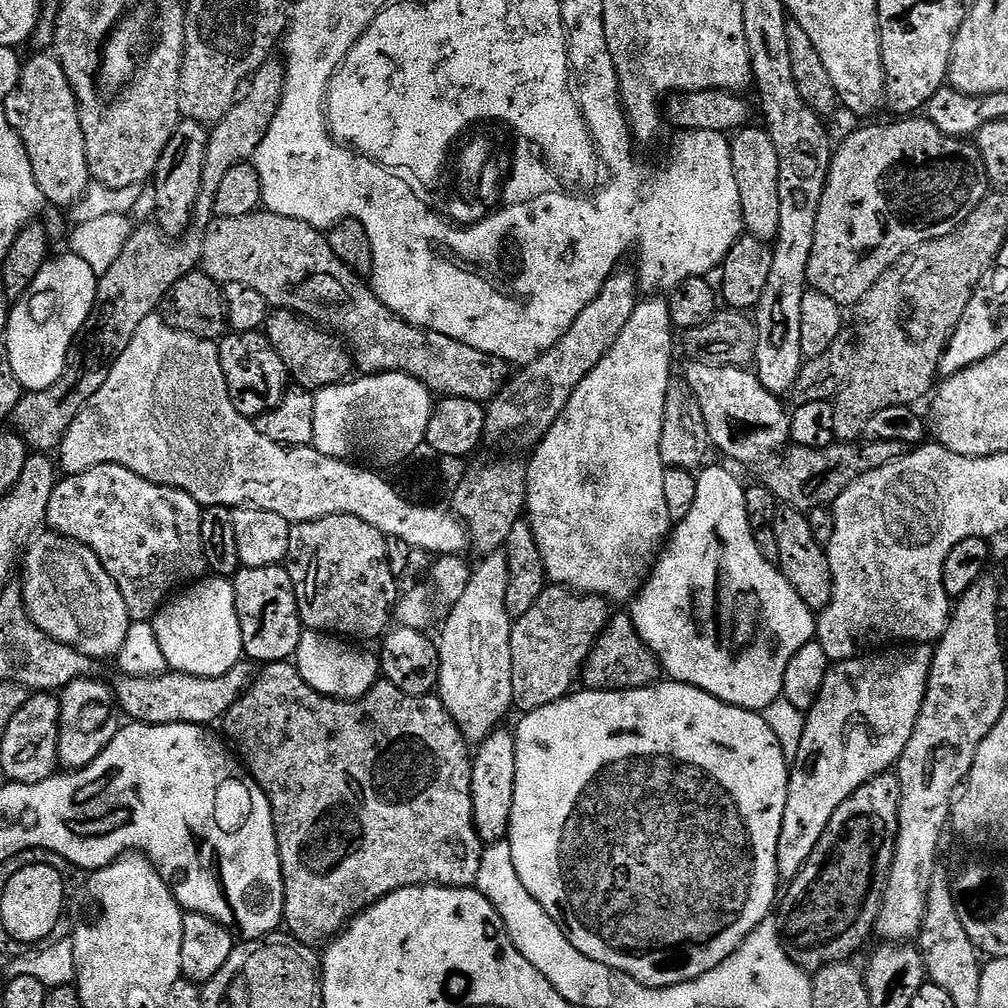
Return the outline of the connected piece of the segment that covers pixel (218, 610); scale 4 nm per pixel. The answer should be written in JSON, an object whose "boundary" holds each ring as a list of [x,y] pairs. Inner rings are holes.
{"boundary":[[[209,575],[177,591],[156,613],[151,626],[173,672],[224,676],[235,664],[241,663],[244,656],[242,626],[236,609],[236,586],[231,579],[222,576]]]}

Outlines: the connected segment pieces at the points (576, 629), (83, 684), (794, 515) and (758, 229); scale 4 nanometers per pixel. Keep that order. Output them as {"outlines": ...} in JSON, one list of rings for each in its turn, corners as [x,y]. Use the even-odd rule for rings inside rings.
{"outlines":[[[[548,586],[530,610],[514,620],[510,638],[510,662],[514,686],[512,703],[517,709],[520,708],[521,713],[533,712],[542,706],[563,700],[573,691],[572,683],[575,682],[580,667],[583,664],[585,667],[586,661],[591,657],[592,649],[596,647],[609,627],[607,626],[608,608],[610,608],[609,601],[603,596],[589,596],[573,592],[571,588],[563,586]]],[[[81,678],[70,682],[58,696],[60,701],[58,760],[68,770],[85,768],[90,762],[94,762],[94,758],[102,754],[104,745],[112,741],[122,727],[122,720],[118,715],[118,701],[113,689],[109,685],[107,688],[100,680],[92,679]]],[[[777,507],[776,516],[770,521],[771,528],[772,536],[776,539],[775,559],[781,574],[786,578],[786,582],[790,582],[790,586],[794,586],[794,594],[798,594],[802,602],[806,602],[811,612],[823,612],[832,601],[834,582],[825,545],[814,538],[814,530],[810,530],[807,515],[796,508]]],[[[745,126],[731,137],[732,161],[734,162],[734,178],[738,182],[738,194],[742,202],[744,227],[751,235],[765,242],[775,241],[780,234],[780,199],[778,198],[778,150],[771,136],[763,127]]]]}

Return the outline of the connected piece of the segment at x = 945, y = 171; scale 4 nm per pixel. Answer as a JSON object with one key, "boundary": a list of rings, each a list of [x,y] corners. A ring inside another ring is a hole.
{"boundary":[[[926,118],[904,119],[908,120],[860,128],[841,144],[839,141],[833,151],[828,181],[818,206],[818,222],[814,226],[808,284],[835,304],[855,306],[897,260],[932,239],[939,220],[956,222],[967,217],[971,209],[985,203],[984,195],[990,191],[988,171],[975,143],[967,144],[967,139],[946,135]]]}

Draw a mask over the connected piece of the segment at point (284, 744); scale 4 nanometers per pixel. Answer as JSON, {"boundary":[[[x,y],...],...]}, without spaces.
{"boundary":[[[277,662],[274,664],[263,665],[259,669],[256,681],[252,684],[252,689],[244,695],[238,702],[234,702],[232,709],[225,714],[222,721],[222,727],[228,731],[227,739],[234,745],[235,751],[238,753],[239,759],[242,761],[249,777],[254,781],[255,787],[266,794],[266,798],[272,807],[272,817],[274,818],[274,826],[276,827],[276,841],[278,842],[278,850],[280,851],[280,875],[282,877],[282,887],[284,890],[284,918],[283,923],[288,924],[287,931],[296,939],[309,946],[315,945],[315,940],[327,941],[329,938],[335,937],[353,918],[365,912],[366,909],[377,904],[383,896],[389,896],[392,892],[397,892],[399,888],[415,888],[425,884],[438,884],[445,888],[466,888],[475,885],[478,878],[478,866],[480,859],[484,853],[480,835],[476,833],[476,827],[472,821],[472,758],[473,753],[470,751],[469,741],[465,740],[464,735],[458,730],[458,726],[454,722],[454,718],[450,718],[450,714],[446,710],[446,706],[440,701],[439,695],[429,694],[426,696],[411,696],[410,694],[402,694],[402,690],[398,690],[398,686],[394,686],[389,680],[383,678],[376,681],[376,685],[368,691],[360,700],[334,700],[330,696],[324,696],[321,692],[315,692],[307,682],[300,677],[295,663]]]}

